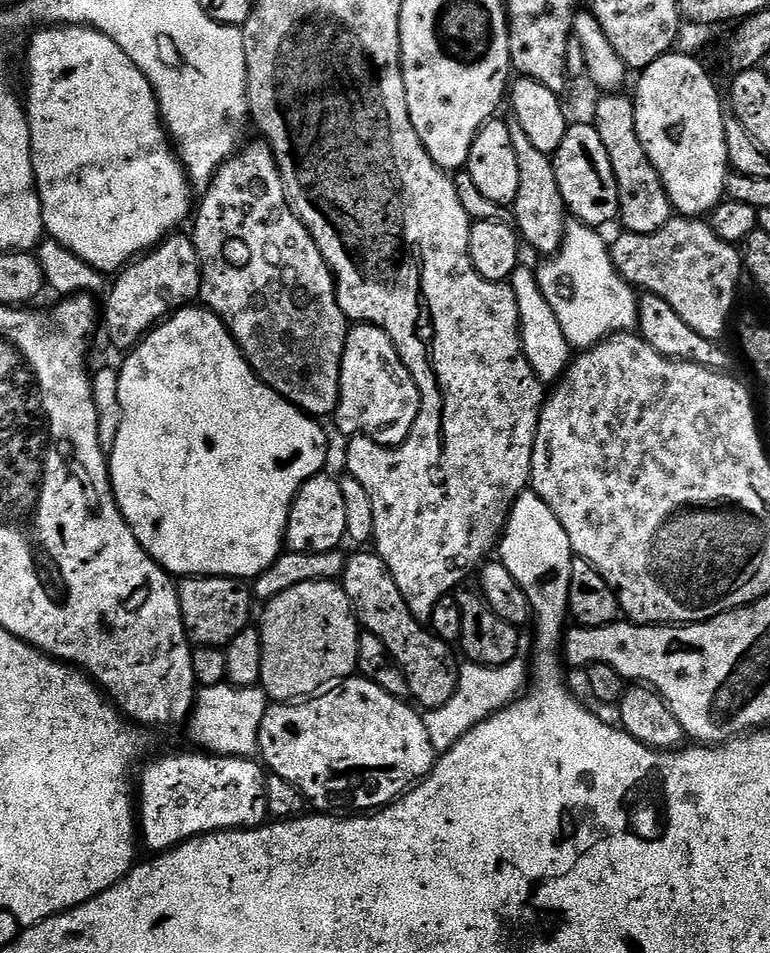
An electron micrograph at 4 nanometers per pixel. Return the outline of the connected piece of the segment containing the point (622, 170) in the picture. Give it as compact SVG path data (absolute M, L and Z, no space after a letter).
M601 95L595 125L602 143L606 145L606 154L610 154L614 178L618 178L619 223L625 232L649 236L654 234L654 230L662 230L662 226L673 219L674 209L658 170L654 170L650 158L646 158L646 150L642 150L642 142L638 142L638 126L634 122L635 99L631 95L624 95Z

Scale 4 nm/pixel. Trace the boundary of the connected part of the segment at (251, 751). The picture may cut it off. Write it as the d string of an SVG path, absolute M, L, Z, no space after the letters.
M227 682L200 688L192 714L186 721L188 736L197 749L214 756L242 756L252 758L260 750L262 718L266 718L269 699L263 688L238 688Z

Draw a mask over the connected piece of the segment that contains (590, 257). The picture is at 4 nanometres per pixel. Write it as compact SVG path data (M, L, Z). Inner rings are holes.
M579 222L565 227L564 241L556 255L535 269L538 286L550 304L571 349L584 351L617 332L632 332L638 325L638 292L618 274L609 241Z

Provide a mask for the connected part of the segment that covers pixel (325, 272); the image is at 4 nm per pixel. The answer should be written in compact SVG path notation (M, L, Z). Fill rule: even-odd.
M251 142L245 143L241 147L240 151L236 155L230 157L226 163L223 164L220 169L216 172L214 178L208 183L208 187L203 189L201 198L198 200L198 207L194 212L194 220L196 216L196 229L190 232L191 238L194 243L196 243L196 253L200 259L200 265L202 266L202 286L200 287L199 299L202 301L203 307L207 308L209 312L213 312L221 322L228 327L228 332L232 337L235 338L237 346L240 347L240 352L248 360L248 364L256 372L256 375L260 377L264 383L269 384L273 390L280 396L286 397L291 404L296 405L296 407L307 412L309 416L313 418L325 418L324 416L331 417L335 413L338 402L340 401L340 363L342 362L342 354L344 353L344 347L346 346L346 338L348 337L348 330L350 327L350 321L347 316L344 315L342 306L338 306L336 301L336 279L332 277L332 272L328 269L328 263L322 258L322 254L318 250L318 246L314 242L314 238L306 230L304 223L296 217L294 210L288 205L288 199L286 198L286 190L284 189L284 183L280 177L280 171L276 165L276 155L272 153L272 147L266 142L259 142L260 144L251 144Z

